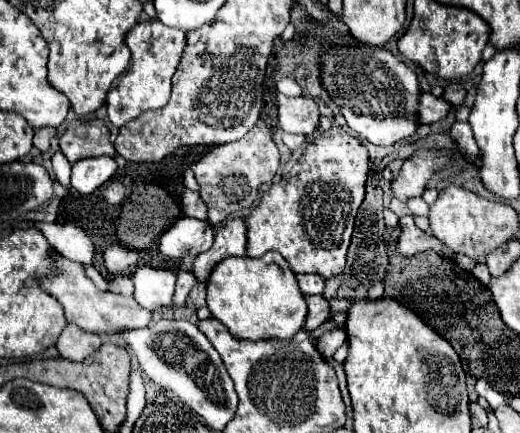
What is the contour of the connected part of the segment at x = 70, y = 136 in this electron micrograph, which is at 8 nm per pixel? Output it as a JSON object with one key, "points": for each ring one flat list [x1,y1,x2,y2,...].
{"points":[[73,120,63,132,59,146,71,164,89,156,115,158,117,154,109,140,109,128,103,120]]}

